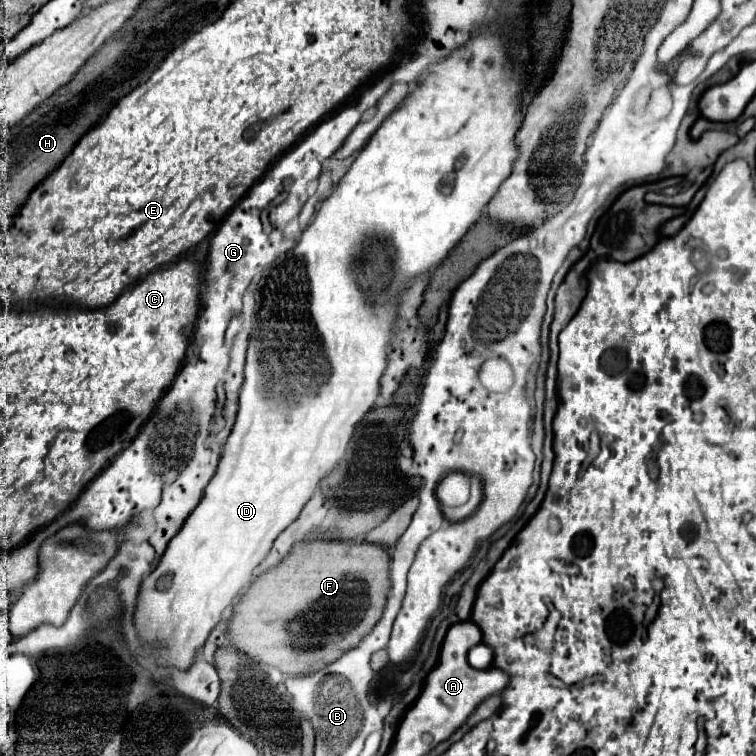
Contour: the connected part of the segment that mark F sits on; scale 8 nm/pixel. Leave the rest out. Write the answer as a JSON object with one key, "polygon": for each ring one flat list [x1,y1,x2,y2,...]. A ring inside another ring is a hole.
{"polygon":[[311,539,309,543,295,545,277,567,259,575,257,581,251,583,251,587,235,605,235,613,229,621,229,643,245,651,255,661,269,663,283,673,315,673,337,661,341,655,351,651,353,645,367,637,367,633,383,615,389,591,389,555,383,547,373,543,347,545,337,541]]}

